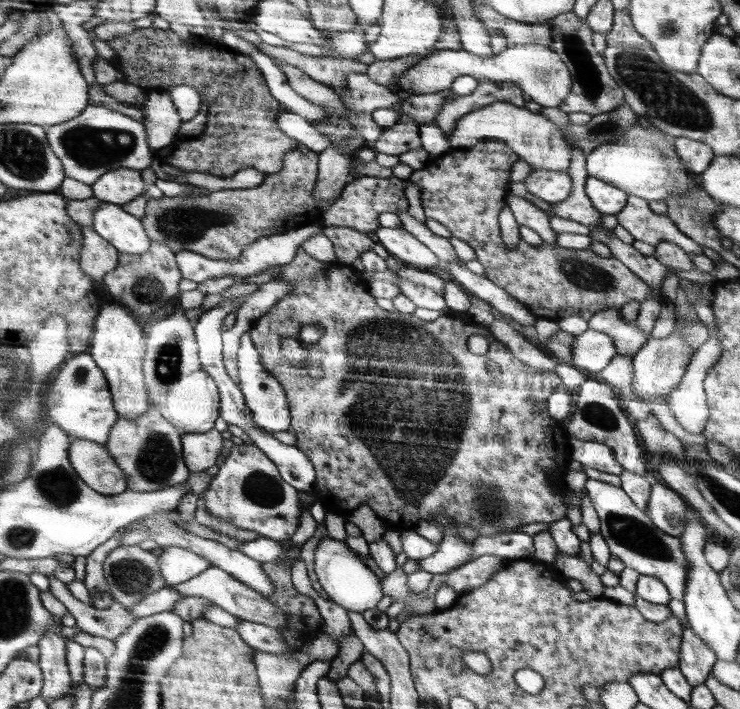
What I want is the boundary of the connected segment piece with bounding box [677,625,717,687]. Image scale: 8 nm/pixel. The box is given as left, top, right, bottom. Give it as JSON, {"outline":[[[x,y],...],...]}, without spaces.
{"outline":[[[686,626],[683,632],[684,641],[680,650],[680,665],[677,667],[693,687],[704,684],[710,677],[712,668],[717,662],[716,652],[710,646],[704,644],[690,626]]]}

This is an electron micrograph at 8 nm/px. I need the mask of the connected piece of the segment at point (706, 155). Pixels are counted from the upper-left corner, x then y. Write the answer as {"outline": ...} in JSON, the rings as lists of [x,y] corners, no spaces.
{"outline":[[[678,137],[672,140],[674,150],[681,158],[682,164],[690,172],[700,175],[704,170],[708,169],[710,162],[716,157],[710,146],[706,146],[704,142],[698,140],[690,140],[690,138]]]}

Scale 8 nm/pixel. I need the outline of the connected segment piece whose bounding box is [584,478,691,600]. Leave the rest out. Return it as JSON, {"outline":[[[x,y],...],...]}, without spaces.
{"outline":[[[589,478],[584,490],[599,516],[599,532],[606,540],[611,556],[619,558],[625,567],[633,568],[641,575],[661,580],[666,585],[671,599],[684,600],[691,564],[685,557],[684,550],[681,550],[681,539],[662,532],[647,511],[638,507],[621,487]]]}

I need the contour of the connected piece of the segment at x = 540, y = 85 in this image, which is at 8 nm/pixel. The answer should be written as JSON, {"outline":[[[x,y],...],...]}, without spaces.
{"outline":[[[534,43],[508,45],[506,50],[488,58],[470,54],[463,48],[432,52],[402,72],[394,84],[410,95],[428,94],[451,88],[453,82],[464,75],[475,76],[481,81],[514,82],[523,90],[527,99],[550,108],[562,104],[571,91],[572,82],[570,71],[559,54],[550,47]]]}

